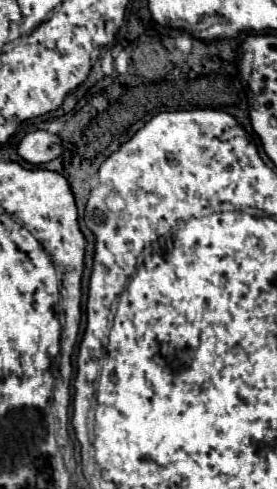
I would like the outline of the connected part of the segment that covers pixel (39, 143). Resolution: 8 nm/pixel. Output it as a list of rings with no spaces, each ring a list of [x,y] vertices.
[[[34,130],[18,144],[18,154],[30,164],[44,164],[62,154],[62,138],[46,130]]]

